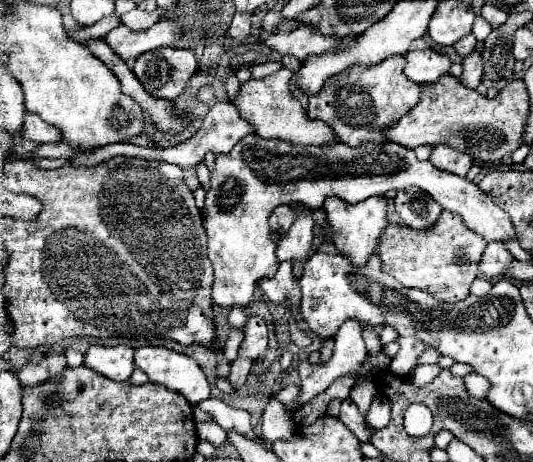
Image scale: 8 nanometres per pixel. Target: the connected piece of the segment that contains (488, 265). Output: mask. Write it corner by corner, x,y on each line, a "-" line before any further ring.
491,242
487,244
487,250
483,254
483,260
481,260
481,272
487,276
487,278
499,278
505,274
505,270
509,268
509,264
513,262
515,258
507,252
507,248
503,244
497,244
497,242

